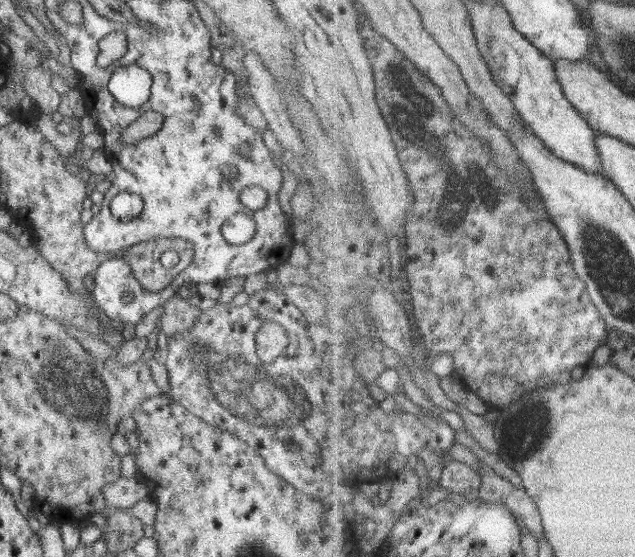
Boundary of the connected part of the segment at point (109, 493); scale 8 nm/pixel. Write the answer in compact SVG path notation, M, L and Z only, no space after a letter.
M119 477L115 482L102 488L102 497L112 510L130 512L138 501L149 495L146 486L137 477Z

